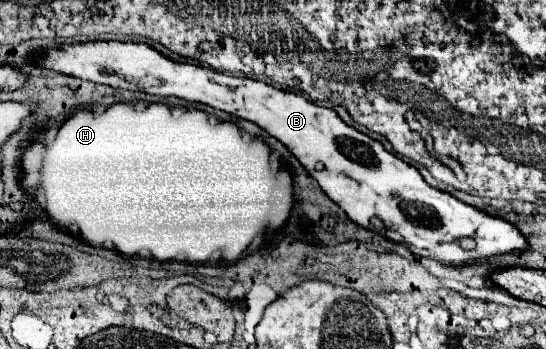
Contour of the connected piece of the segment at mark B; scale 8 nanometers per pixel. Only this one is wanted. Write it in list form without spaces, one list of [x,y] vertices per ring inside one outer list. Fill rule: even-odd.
[[[88,41],[88,43],[60,45],[60,47],[54,47],[54,49],[34,51],[30,55],[30,61],[36,63],[38,67],[48,67],[48,69],[54,69],[54,71],[58,71],[62,75],[68,75],[68,77],[80,77],[80,79],[88,79],[88,81],[94,81],[94,83],[104,83],[104,85],[118,87],[118,89],[128,89],[128,91],[144,91],[144,93],[150,93],[150,95],[172,95],[172,97],[180,97],[180,99],[186,99],[186,101],[204,103],[204,105],[210,105],[214,109],[220,109],[220,111],[226,111],[230,115],[236,115],[236,117],[242,117],[242,119],[248,119],[248,121],[256,123],[260,129],[264,129],[268,135],[272,135],[274,139],[278,139],[282,145],[288,147],[288,151],[302,163],[302,167],[318,181],[320,189],[338,207],[342,207],[354,223],[376,231],[376,227],[372,225],[372,219],[380,219],[382,225],[384,225],[382,233],[384,231],[400,233],[402,245],[408,247],[414,255],[432,257],[432,259],[452,263],[452,265],[464,265],[464,263],[470,263],[470,261],[480,259],[480,257],[492,257],[492,255],[502,255],[502,253],[528,249],[528,243],[524,241],[522,233],[516,227],[512,227],[512,223],[508,223],[500,217],[486,215],[486,213],[478,211],[476,207],[458,201],[450,193],[444,193],[444,191],[438,191],[438,189],[430,187],[422,179],[418,169],[414,169],[412,165],[408,165],[400,157],[386,151],[380,141],[376,141],[376,139],[356,131],[354,127],[346,125],[336,115],[334,109],[318,107],[318,105],[306,101],[304,97],[300,97],[296,93],[276,89],[276,87],[272,87],[268,83],[262,83],[262,81],[256,81],[256,79],[232,77],[232,75],[226,75],[226,73],[220,73],[220,71],[214,71],[214,69],[206,69],[202,65],[172,61],[172,59],[164,57],[162,53],[158,53],[156,49],[152,49],[146,43]],[[466,239],[474,241],[474,245],[470,249],[460,245],[460,241],[466,241]]]

